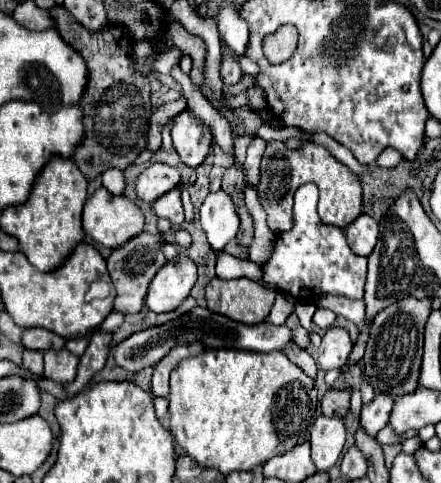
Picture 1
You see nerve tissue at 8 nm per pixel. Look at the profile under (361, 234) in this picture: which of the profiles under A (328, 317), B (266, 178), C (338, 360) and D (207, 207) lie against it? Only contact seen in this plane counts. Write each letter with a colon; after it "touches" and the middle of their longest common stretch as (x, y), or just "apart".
A: apart
B: touches (353, 220)
C: apart
D: apart

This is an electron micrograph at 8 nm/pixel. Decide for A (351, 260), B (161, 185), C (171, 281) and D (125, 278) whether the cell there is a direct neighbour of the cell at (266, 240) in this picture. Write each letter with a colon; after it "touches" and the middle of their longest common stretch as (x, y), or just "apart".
A: touches (271, 252)
B: apart
C: apart
D: apart

